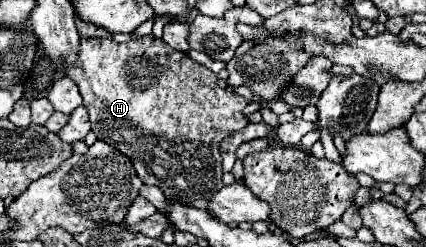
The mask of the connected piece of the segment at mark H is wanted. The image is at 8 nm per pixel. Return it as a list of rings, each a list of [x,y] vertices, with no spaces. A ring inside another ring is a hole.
[[[142,36],[126,44],[80,38],[78,52],[78,62],[72,66],[64,64],[64,74],[78,84],[84,108],[90,116],[92,132],[98,140],[120,150],[132,162],[138,178],[144,184],[158,186],[168,200],[194,208],[206,208],[210,198],[224,186],[222,158],[218,152],[220,142],[224,136],[234,134],[248,124],[242,110],[250,104],[250,100],[220,88],[218,76],[212,70],[154,36]]]

